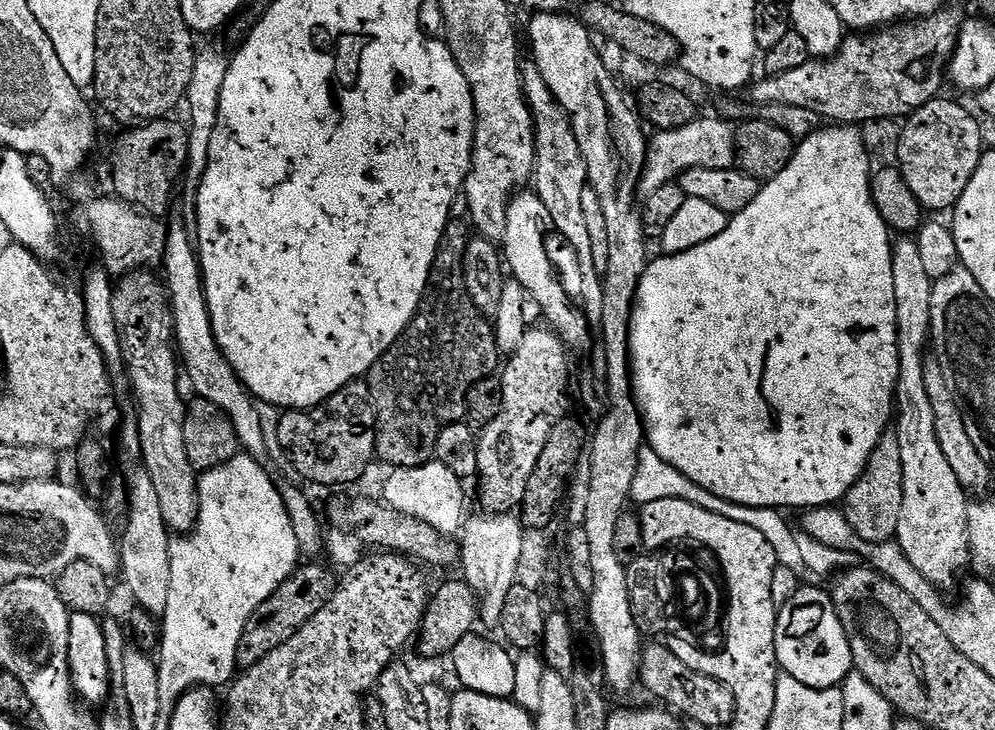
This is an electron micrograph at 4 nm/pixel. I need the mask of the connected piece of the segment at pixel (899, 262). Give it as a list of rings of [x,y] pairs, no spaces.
[[[900,238],[892,250],[894,270],[894,302],[896,303],[896,329],[898,330],[898,382],[896,383],[896,403],[894,405],[894,431],[902,454],[902,512],[898,521],[895,543],[900,545],[906,558],[935,588],[947,590],[956,584],[960,571],[970,564],[968,546],[968,510],[970,496],[958,482],[958,474],[950,467],[942,445],[938,442],[938,430],[934,428],[933,393],[928,393],[928,376],[924,373],[924,355],[930,352],[932,319],[930,318],[930,298],[933,281],[922,263],[915,239]]]

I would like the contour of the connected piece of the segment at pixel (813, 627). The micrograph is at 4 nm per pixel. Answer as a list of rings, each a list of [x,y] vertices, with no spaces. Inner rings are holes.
[[[800,586],[790,602],[776,613],[776,662],[783,675],[798,678],[802,686],[834,688],[853,671],[852,651],[831,595],[820,588]]]

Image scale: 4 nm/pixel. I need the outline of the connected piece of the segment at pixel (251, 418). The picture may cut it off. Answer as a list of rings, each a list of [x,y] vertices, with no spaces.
[[[171,225],[166,238],[166,250],[162,261],[163,279],[166,281],[168,295],[172,306],[172,327],[174,343],[182,361],[182,372],[192,383],[192,388],[199,399],[214,402],[231,419],[237,432],[241,449],[258,461],[265,461],[269,455],[260,420],[261,405],[257,403],[248,387],[238,378],[238,374],[230,366],[230,362],[222,354],[218,342],[214,338],[214,330],[210,322],[208,299],[204,293],[204,273],[200,270],[198,248],[194,236],[182,225]]]

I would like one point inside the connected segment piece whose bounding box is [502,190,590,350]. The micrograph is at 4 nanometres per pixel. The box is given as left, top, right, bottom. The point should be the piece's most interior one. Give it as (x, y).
(524, 247)

